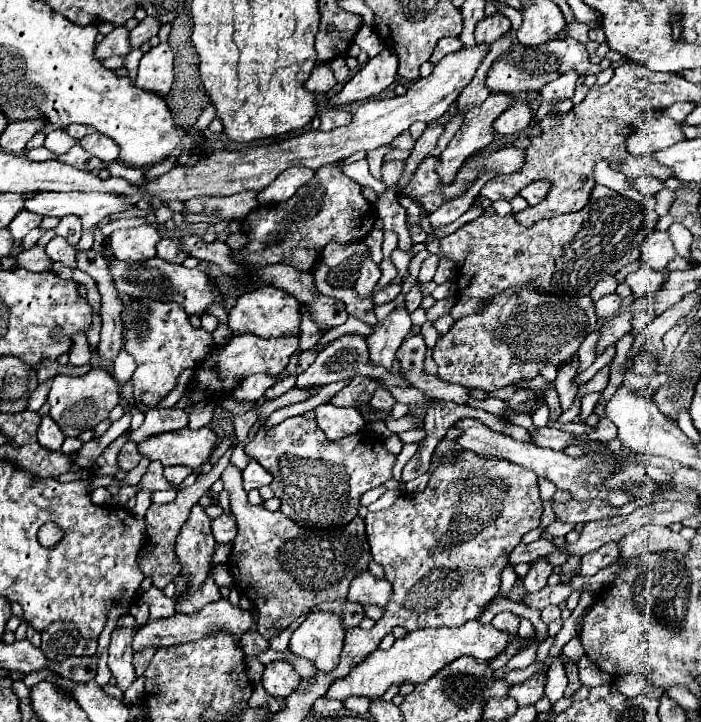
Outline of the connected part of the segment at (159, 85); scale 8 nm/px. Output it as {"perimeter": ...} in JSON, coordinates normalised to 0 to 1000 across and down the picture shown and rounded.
{"perimeter":[[[228,60],[225,65],[217,65],[211,73],[205,73],[200,84],[194,118],[217,129],[237,132],[248,112],[245,84],[248,84],[248,73],[240,60]]]}

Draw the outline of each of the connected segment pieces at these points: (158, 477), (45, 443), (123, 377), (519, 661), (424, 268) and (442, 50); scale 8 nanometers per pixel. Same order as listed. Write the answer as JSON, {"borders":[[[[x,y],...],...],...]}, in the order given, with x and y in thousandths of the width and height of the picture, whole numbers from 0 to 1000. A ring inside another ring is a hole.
{"borders":[[[[217,639],[211,652],[205,655],[203,666],[200,666],[200,677],[223,679],[251,679],[250,673],[240,672],[240,666],[234,666],[234,644],[228,644],[228,639]]],[[[63,578],[54,591],[54,614],[71,625],[83,625],[91,614],[91,600],[71,578]]],[[[177,457],[174,458],[174,486],[163,501],[161,519],[168,530],[174,532],[184,528],[195,508],[191,496],[177,483]]],[[[759,889],[759,892],[745,902],[732,909],[722,921],[705,931],[708,940],[715,940],[719,932],[733,927],[746,927],[759,920],[765,913],[765,903],[767,899],[767,891]]],[[[615,353],[601,366],[596,388],[602,392],[616,389],[623,368],[625,368],[625,356],[622,353]]],[[[633,51],[633,54],[625,57],[625,62],[622,62],[613,84],[616,84],[616,87],[625,87],[633,76],[648,73],[648,71],[653,71],[653,68],[659,68],[659,57],[656,57],[653,51]]]]}

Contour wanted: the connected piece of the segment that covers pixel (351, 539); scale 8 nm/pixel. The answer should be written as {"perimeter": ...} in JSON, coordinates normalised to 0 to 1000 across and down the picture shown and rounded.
{"perimeter":[[[334,644],[320,650],[317,666],[320,677],[328,683],[328,705],[340,722],[340,741],[325,783],[337,802],[334,807],[359,832],[371,852],[368,877],[377,885],[399,880],[399,874],[448,838],[494,830],[502,802],[525,791],[531,769],[516,716],[479,733],[434,733],[399,708],[388,711],[374,699],[357,699],[345,675],[342,650]]]}

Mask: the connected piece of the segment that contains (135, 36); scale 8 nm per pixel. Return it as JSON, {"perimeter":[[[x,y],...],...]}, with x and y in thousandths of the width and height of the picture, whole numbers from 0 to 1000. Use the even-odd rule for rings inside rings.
{"perimeter":[[[208,24],[205,29],[200,29],[200,32],[185,43],[188,68],[200,65],[200,62],[208,60],[214,51],[225,48],[225,43],[228,43],[228,29],[223,29],[223,24]]]}

